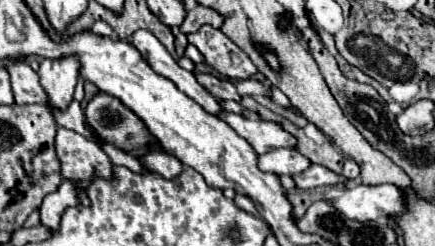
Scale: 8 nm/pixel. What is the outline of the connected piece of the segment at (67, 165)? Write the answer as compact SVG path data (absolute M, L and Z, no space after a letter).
M59 127L55 137L55 149L61 161L61 175L65 179L111 179L113 165L95 141L89 141L75 131Z

